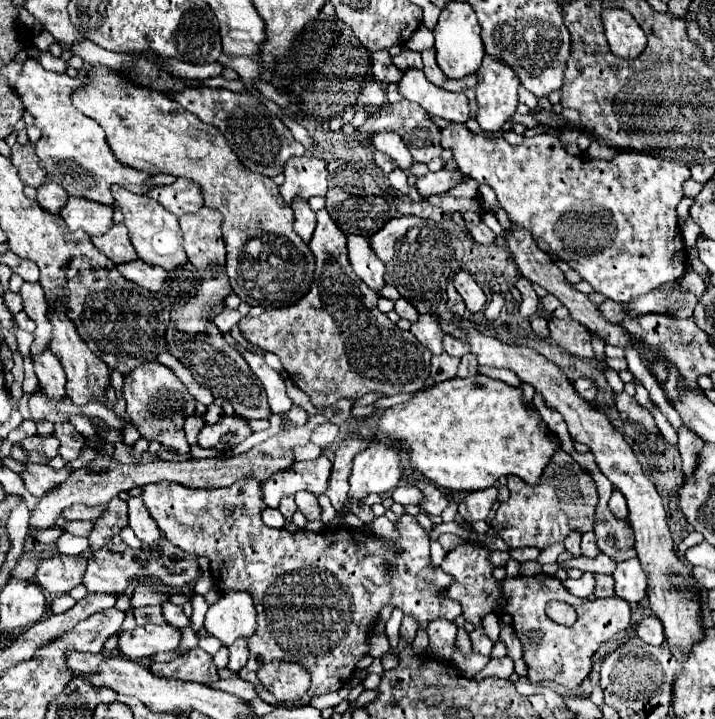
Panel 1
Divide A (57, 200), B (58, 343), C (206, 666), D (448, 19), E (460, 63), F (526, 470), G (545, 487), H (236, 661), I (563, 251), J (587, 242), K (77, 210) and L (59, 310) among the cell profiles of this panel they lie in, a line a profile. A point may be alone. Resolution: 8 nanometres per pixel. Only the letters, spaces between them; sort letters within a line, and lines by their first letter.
A
B L
C
D E
F
G
H
I J
K

